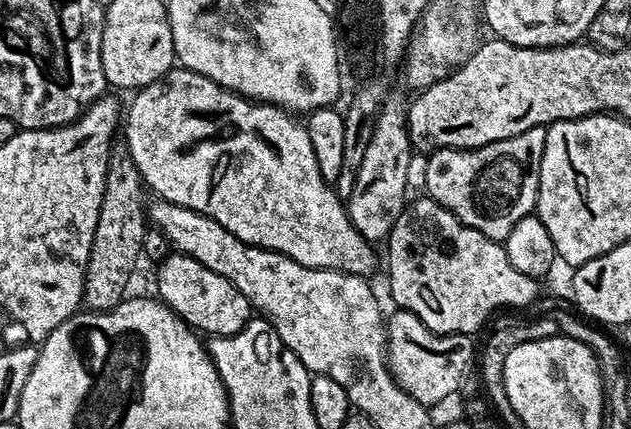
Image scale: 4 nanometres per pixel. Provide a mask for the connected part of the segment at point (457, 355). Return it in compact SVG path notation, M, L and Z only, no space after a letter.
M396 308L395 314L386 318L387 365L395 382L417 403L435 407L438 401L460 392L460 385L467 369L472 368L477 357L477 345L465 333L434 333L417 315L407 309Z

